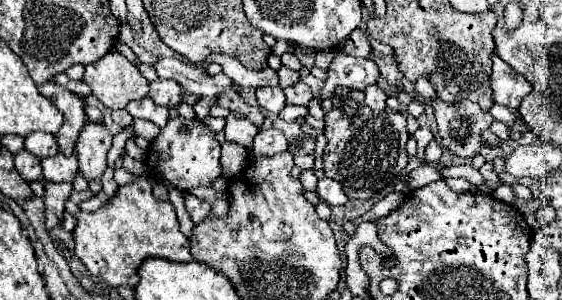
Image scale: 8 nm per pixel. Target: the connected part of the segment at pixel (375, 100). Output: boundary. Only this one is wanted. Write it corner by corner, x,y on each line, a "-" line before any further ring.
370,84
366,90
364,90
364,94
366,94
366,104
372,108
372,110
384,110
386,108
386,94
384,94
384,90
380,88
380,86
376,86
376,84

